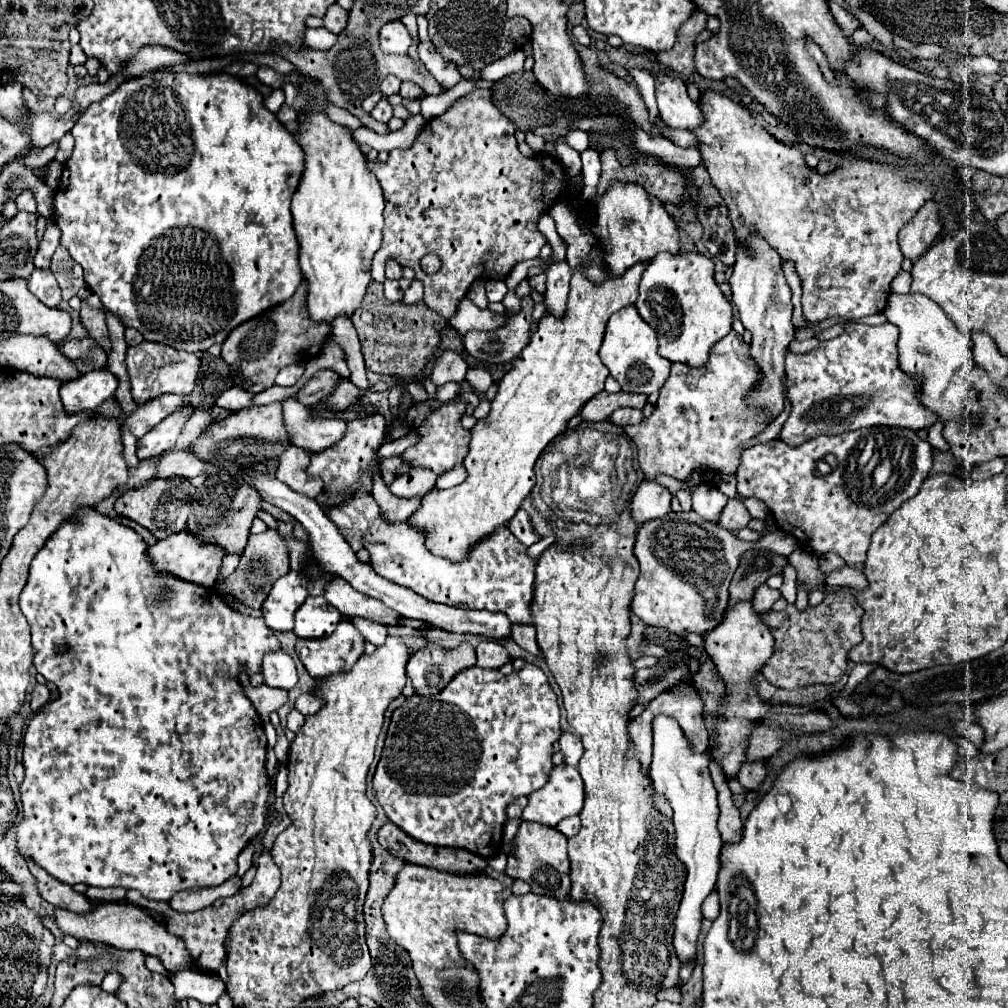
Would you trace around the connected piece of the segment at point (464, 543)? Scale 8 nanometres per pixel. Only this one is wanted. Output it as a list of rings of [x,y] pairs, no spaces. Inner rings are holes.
[[[596,241],[588,253],[588,263],[582,263],[574,267],[572,271],[572,281],[570,281],[570,293],[568,293],[568,309],[564,311],[564,317],[556,317],[546,311],[546,315],[538,321],[530,343],[524,347],[524,353],[520,353],[514,361],[514,367],[502,377],[498,385],[498,395],[492,401],[490,413],[476,421],[476,425],[470,429],[470,445],[468,445],[468,455],[464,457],[464,467],[466,467],[466,479],[464,483],[452,487],[452,489],[434,489],[428,495],[424,495],[420,509],[416,509],[410,519],[406,521],[408,525],[416,527],[420,533],[426,537],[426,547],[430,553],[444,557],[448,561],[464,561],[472,549],[484,541],[484,537],[492,535],[500,527],[508,527],[510,519],[516,515],[520,509],[520,503],[526,495],[530,495],[536,475],[534,475],[534,463],[538,455],[544,451],[544,447],[566,429],[566,423],[578,415],[580,407],[598,395],[604,389],[604,381],[610,375],[606,365],[598,357],[598,349],[602,345],[604,329],[612,313],[618,309],[636,303],[638,297],[638,285],[640,277],[646,269],[646,265],[632,265],[624,277],[612,277],[604,265],[604,249],[600,241]],[[602,261],[602,267],[606,271],[606,279],[596,285],[586,277],[586,267],[588,263]]]

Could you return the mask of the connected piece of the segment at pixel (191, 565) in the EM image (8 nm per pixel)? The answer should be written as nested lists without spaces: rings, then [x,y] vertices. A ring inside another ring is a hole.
[[[174,533],[172,537],[160,539],[156,545],[152,545],[148,549],[148,555],[152,557],[154,565],[158,571],[166,571],[172,573],[180,579],[204,585],[204,587],[214,587],[220,567],[222,567],[222,559],[224,559],[224,549],[216,549],[216,545],[204,545],[204,541],[196,541],[196,537],[192,537],[192,533]]]

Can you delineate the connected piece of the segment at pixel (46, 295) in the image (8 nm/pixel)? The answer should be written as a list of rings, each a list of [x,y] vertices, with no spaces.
[[[34,269],[28,279],[28,289],[48,307],[58,307],[60,303],[60,287],[56,285],[56,277],[52,277],[50,269]]]

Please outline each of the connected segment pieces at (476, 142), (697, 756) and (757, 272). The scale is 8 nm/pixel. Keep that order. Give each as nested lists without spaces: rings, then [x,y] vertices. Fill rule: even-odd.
[[[474,89],[458,99],[444,115],[430,119],[420,131],[418,139],[408,149],[394,149],[386,163],[368,161],[376,173],[384,199],[384,229],[382,247],[372,261],[372,279],[384,283],[384,265],[392,259],[402,267],[410,267],[416,279],[424,283],[424,303],[450,319],[458,301],[466,295],[468,287],[486,275],[486,261],[490,261],[490,277],[504,279],[510,269],[526,259],[538,257],[546,245],[546,237],[536,229],[538,217],[560,199],[572,201],[572,181],[566,177],[560,161],[550,155],[536,155],[532,159],[518,151],[514,125],[494,107],[490,89]],[[428,253],[440,257],[442,267],[438,273],[428,275],[420,267],[420,259]]]
[[[658,715],[652,723],[654,727],[654,759],[650,767],[650,779],[656,795],[664,795],[674,811],[672,823],[676,829],[676,857],[686,867],[684,895],[674,921],[672,947],[682,963],[696,961],[698,955],[698,935],[702,931],[702,901],[714,891],[718,875],[718,853],[722,847],[722,837],[718,831],[718,799],[712,779],[708,775],[710,757],[706,753],[692,753],[690,745],[680,729],[680,725],[666,715]]]
[[[750,233],[750,237],[744,243],[738,243],[736,249],[736,265],[730,277],[732,287],[732,301],[738,307],[740,321],[748,331],[752,331],[752,357],[758,361],[764,381],[760,389],[752,391],[752,397],[748,401],[752,405],[764,407],[772,417],[776,417],[784,407],[784,387],[782,387],[782,375],[784,375],[784,353],[794,339],[794,327],[792,327],[792,293],[782,273],[782,259],[760,237],[760,233]]]

